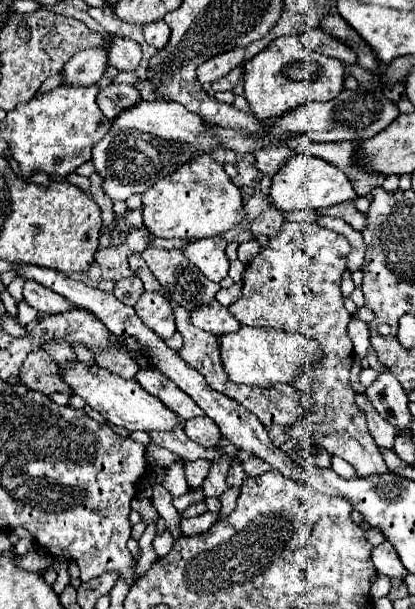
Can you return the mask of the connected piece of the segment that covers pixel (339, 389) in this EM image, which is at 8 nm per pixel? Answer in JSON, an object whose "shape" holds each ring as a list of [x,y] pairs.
{"shape":[[[285,223],[281,227],[281,235],[269,239],[269,245],[247,265],[243,275],[243,293],[227,309],[243,325],[297,331],[321,345],[325,351],[321,365],[315,365],[315,371],[305,371],[301,381],[293,383],[293,387],[303,393],[303,403],[309,413],[305,413],[305,417],[289,429],[289,435],[299,439],[303,429],[303,437],[315,439],[329,451],[329,455],[351,463],[359,477],[369,477],[387,473],[389,469],[367,431],[365,415],[355,405],[355,393],[349,379],[353,343],[347,335],[347,323],[351,321],[351,315],[343,305],[339,289],[347,255],[349,243],[343,235],[317,223]]]}

